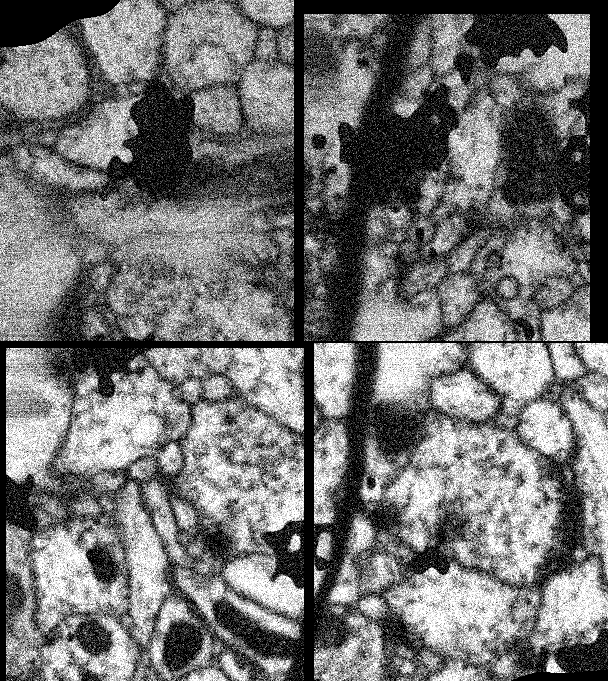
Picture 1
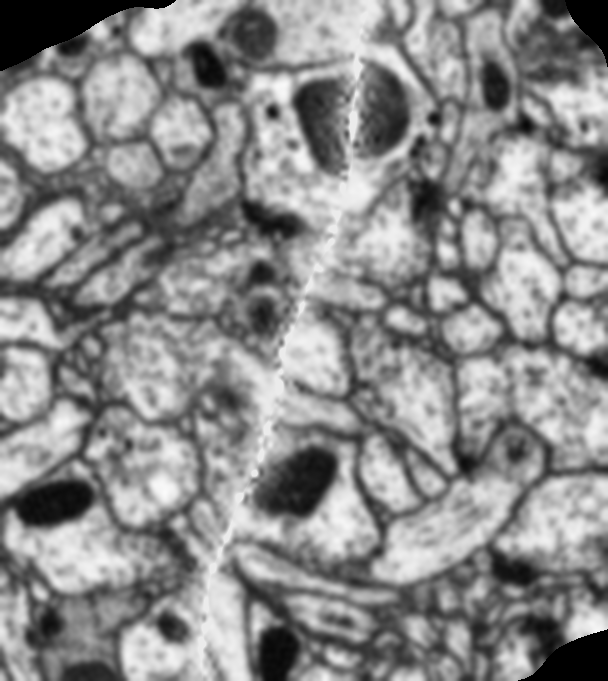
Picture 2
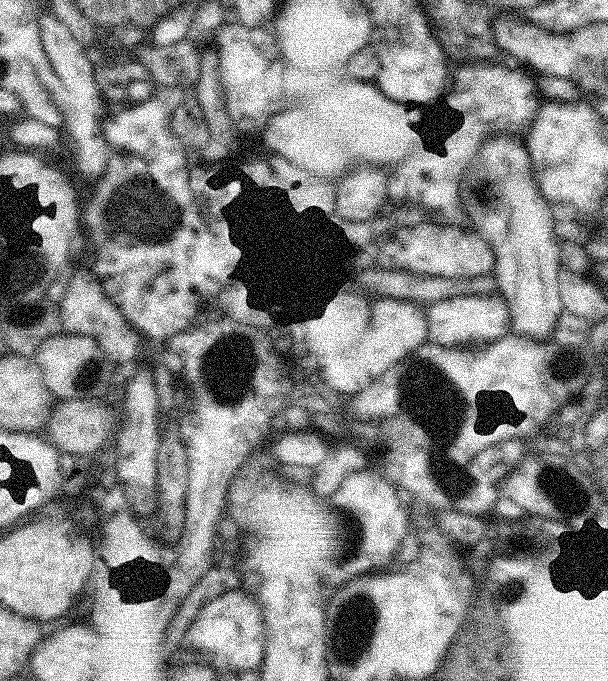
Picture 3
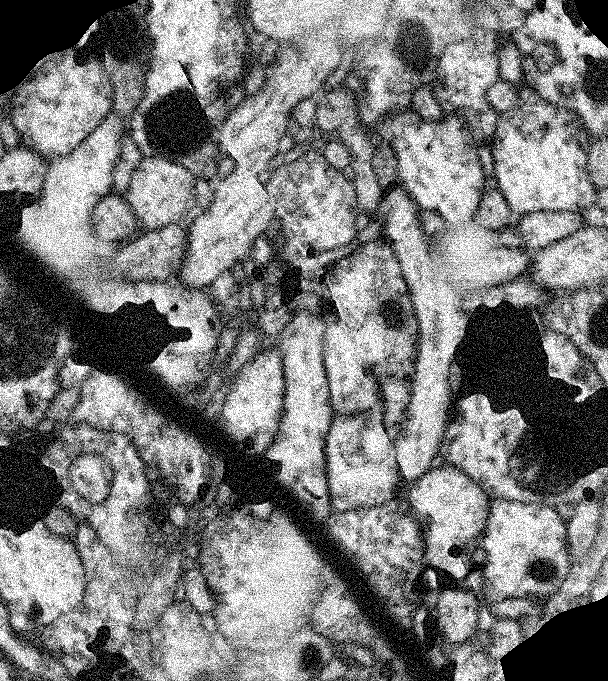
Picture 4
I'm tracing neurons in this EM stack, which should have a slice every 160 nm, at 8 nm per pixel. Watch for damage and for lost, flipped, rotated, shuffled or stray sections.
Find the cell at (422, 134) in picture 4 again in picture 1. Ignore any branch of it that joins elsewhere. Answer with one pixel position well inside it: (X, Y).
(506, 349)

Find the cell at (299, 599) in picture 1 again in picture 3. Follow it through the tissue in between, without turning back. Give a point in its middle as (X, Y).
(499, 192)

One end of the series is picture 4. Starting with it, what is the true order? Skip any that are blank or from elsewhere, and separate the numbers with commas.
4, 1, 2, 3

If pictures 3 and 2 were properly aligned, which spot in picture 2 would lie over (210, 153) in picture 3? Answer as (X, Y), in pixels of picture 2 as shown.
(428, 184)

